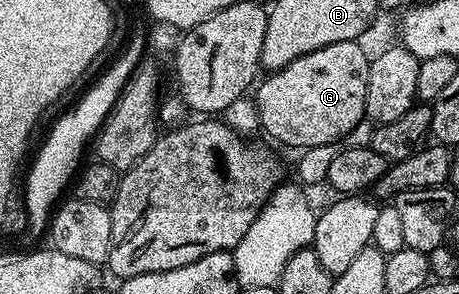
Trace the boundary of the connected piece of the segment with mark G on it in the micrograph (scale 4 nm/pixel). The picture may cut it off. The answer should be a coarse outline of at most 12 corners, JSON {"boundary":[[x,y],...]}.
{"boundary":[[324,45],[253,92],[261,130],[297,149],[366,119],[370,61]]}

